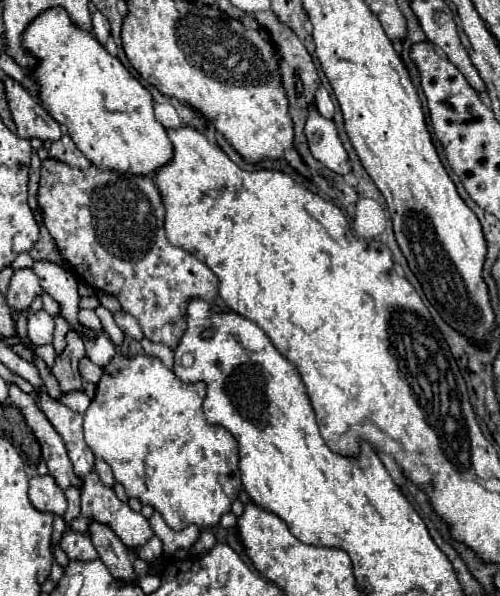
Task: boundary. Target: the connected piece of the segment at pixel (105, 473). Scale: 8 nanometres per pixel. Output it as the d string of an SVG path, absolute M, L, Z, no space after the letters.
M96 460L96 466L94 466L94 470L98 472L98 476L100 476L100 480L106 484L106 486L112 486L114 484L114 474L112 474L112 470L110 470L110 466L104 462L104 460Z

